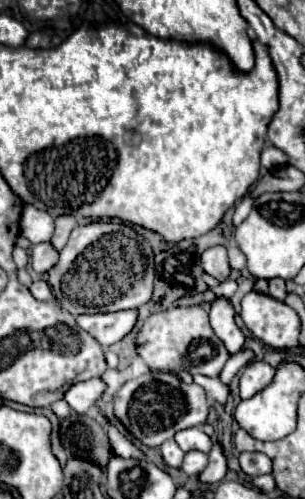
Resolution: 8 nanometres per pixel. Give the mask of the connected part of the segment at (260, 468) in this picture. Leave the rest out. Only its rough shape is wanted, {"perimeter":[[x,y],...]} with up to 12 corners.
{"perimeter":[[241,453],[239,465],[245,475],[271,473],[265,453]]}

